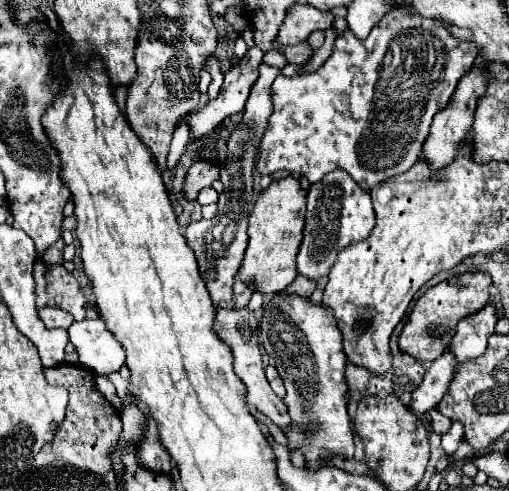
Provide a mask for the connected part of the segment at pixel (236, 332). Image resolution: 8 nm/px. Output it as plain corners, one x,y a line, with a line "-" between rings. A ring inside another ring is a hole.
217,308
215,312
215,324
213,324
213,330
215,334
231,348
231,354
233,354
233,366
235,366
235,372
237,376
241,378
241,382
245,384
247,388
247,394
245,394
245,400
247,404
255,406
257,412
265,414
277,428
287,428
291,426
291,416
287,414
287,406
285,402
271,390
267,378
265,378
265,370
263,370
263,362
261,362
261,350
259,350
259,342
257,342
257,326
259,326
259,320
255,316
255,312
243,308
243,310
227,310
227,308

